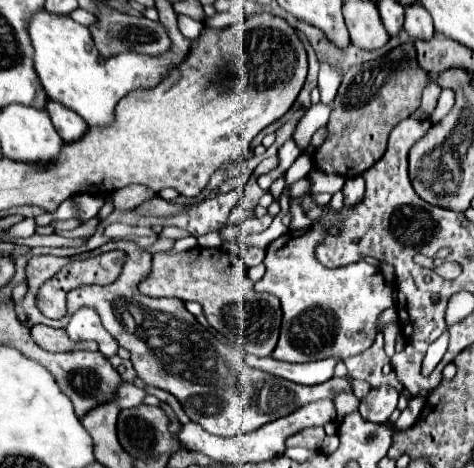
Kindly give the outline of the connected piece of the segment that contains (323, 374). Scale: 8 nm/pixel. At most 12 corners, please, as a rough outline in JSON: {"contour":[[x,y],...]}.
{"contour":[[246,354],[246,364],[296,384],[322,384],[338,358],[290,364]]}

